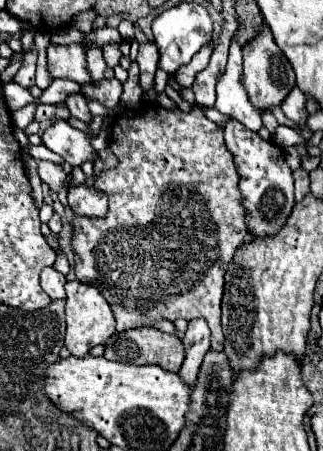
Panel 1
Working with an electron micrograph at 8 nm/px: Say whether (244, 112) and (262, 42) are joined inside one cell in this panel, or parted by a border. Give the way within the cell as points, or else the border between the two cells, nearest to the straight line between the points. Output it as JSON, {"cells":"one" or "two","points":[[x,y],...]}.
{"cells":"two","points":[[241,45],[243,54],[243,85],[245,85],[246,87],[247,97],[249,97],[251,105],[254,105],[254,108],[260,111]]}

